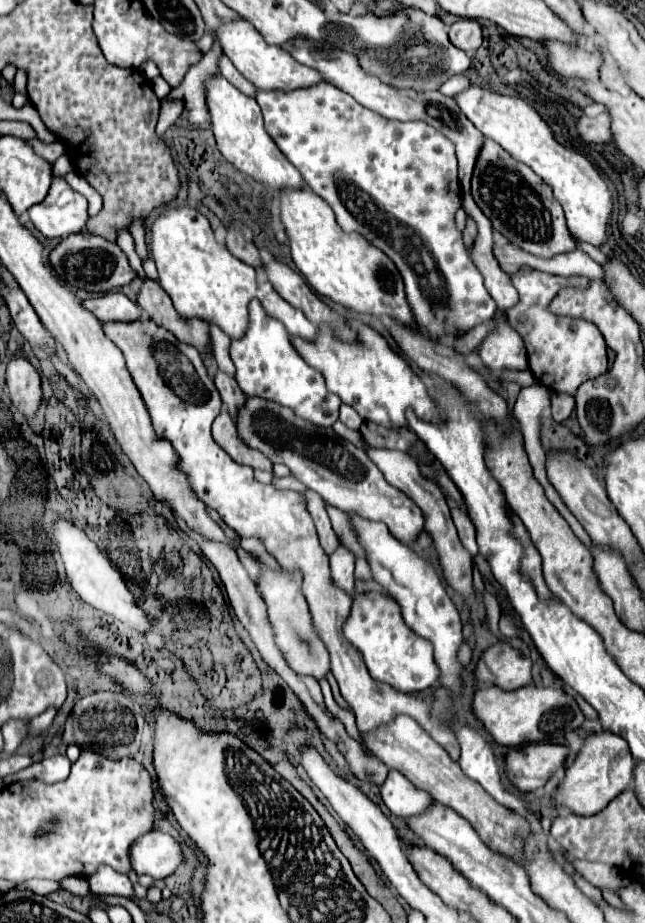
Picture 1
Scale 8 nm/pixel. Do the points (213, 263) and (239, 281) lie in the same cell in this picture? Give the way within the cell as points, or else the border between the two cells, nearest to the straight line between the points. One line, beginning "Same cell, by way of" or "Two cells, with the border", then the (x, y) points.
Same cell, by way of (222, 278)

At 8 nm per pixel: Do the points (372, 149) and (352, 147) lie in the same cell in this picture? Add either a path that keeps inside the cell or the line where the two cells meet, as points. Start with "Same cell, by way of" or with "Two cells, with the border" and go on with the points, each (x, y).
Same cell, by way of (362, 147)

